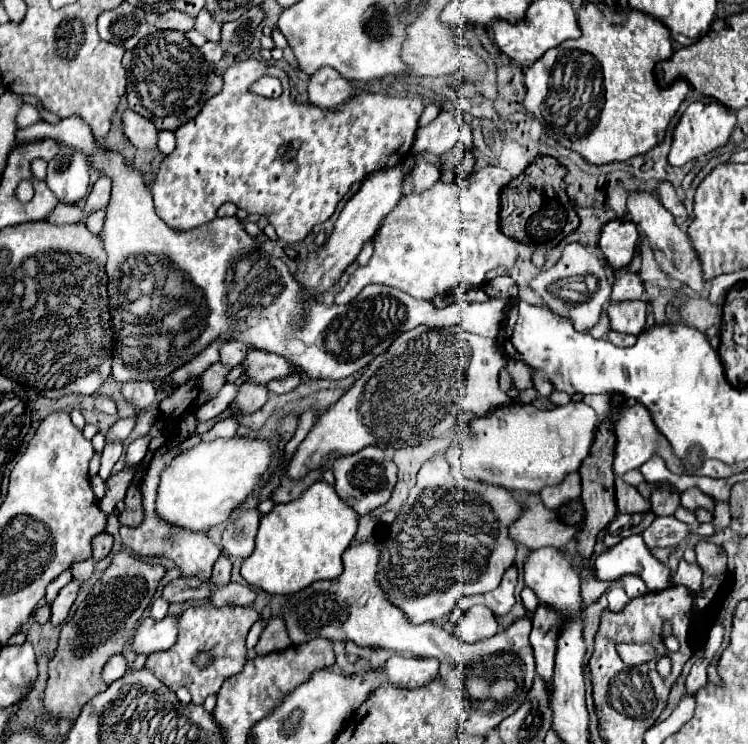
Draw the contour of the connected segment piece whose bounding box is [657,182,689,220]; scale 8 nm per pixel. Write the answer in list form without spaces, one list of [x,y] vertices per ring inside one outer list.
[[[661,182],[661,184],[657,186],[657,194],[659,194],[659,198],[661,198],[661,204],[663,204],[675,218],[683,218],[683,220],[689,218],[689,214],[687,214],[687,210],[685,210],[685,204],[679,200],[679,196],[677,196],[673,184]]]

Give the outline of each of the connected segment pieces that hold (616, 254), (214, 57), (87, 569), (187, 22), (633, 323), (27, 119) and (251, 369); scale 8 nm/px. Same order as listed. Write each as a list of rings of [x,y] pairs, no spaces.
[[[611,220],[603,226],[599,246],[603,254],[607,256],[607,262],[619,270],[625,268],[637,248],[639,242],[639,230],[631,220]]]
[[[205,42],[201,46],[201,52],[203,52],[205,60],[209,60],[209,62],[219,62],[221,56],[223,56],[223,50],[221,50],[219,42]]]
[[[87,558],[87,560],[83,560],[83,562],[73,564],[73,566],[71,566],[71,572],[73,572],[75,578],[79,578],[81,582],[85,582],[85,580],[89,580],[89,576],[93,574],[95,564],[97,564],[95,558]]]
[[[171,10],[171,12],[165,12],[163,16],[157,18],[155,22],[155,28],[159,30],[179,30],[179,32],[189,32],[193,30],[195,26],[195,18],[185,14],[185,12],[177,12],[177,10]]]
[[[629,300],[629,302],[611,302],[607,308],[611,330],[623,334],[641,334],[645,328],[647,316],[647,302],[643,300]]]
[[[23,104],[23,108],[17,114],[17,128],[27,128],[27,126],[33,126],[33,124],[37,124],[41,120],[43,118],[41,118],[39,110],[33,104]]]
[[[249,350],[245,364],[247,364],[245,370],[247,378],[257,384],[267,384],[271,380],[281,380],[299,372],[287,358],[265,350]]]

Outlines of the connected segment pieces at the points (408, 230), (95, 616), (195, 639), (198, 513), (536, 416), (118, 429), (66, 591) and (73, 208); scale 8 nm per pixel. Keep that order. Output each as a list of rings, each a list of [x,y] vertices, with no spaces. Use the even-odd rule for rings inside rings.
[[[487,166],[473,172],[465,182],[437,182],[421,194],[407,194],[401,198],[397,208],[385,218],[383,228],[373,236],[373,256],[367,266],[357,268],[349,278],[347,286],[335,294],[335,304],[347,304],[367,284],[385,284],[407,292],[417,300],[433,300],[437,294],[451,294],[457,288],[479,288],[485,284],[485,274],[497,266],[511,268],[517,262],[519,242],[501,232],[499,222],[499,194],[505,184],[511,182],[511,174],[497,166]]]
[[[117,552],[109,564],[109,568],[105,570],[105,574],[97,580],[97,584],[93,586],[91,594],[79,604],[79,608],[75,610],[73,616],[69,616],[63,624],[61,624],[61,634],[59,634],[59,642],[57,642],[57,650],[55,656],[49,662],[49,680],[47,680],[47,688],[45,688],[45,696],[43,696],[43,708],[47,710],[49,716],[57,718],[57,720],[75,720],[83,708],[85,702],[89,702],[95,694],[107,690],[107,684],[101,678],[101,670],[105,666],[105,662],[109,660],[109,656],[117,654],[123,650],[123,646],[127,644],[129,636],[133,634],[133,630],[137,628],[145,608],[149,608],[149,604],[153,602],[155,590],[159,586],[159,580],[165,576],[165,568],[157,562],[147,562],[141,560],[129,552]]]
[[[211,606],[211,608],[187,608],[181,616],[179,616],[179,638],[175,642],[173,648],[165,650],[165,652],[153,652],[147,658],[145,668],[149,668],[171,692],[177,692],[181,686],[187,686],[187,690],[193,696],[193,704],[203,704],[207,696],[217,694],[219,688],[223,686],[223,682],[235,674],[239,674],[247,662],[247,646],[245,646],[245,638],[249,628],[259,620],[259,614],[255,608],[251,606]],[[199,652],[209,652],[213,656],[211,664],[206,668],[199,668],[193,664],[193,656]]]
[[[247,436],[217,438],[181,452],[161,474],[157,492],[157,514],[169,524],[189,530],[209,530],[223,524],[235,508],[259,486],[273,458],[271,442]]]
[[[513,402],[475,420],[467,434],[457,434],[449,446],[449,462],[453,472],[465,478],[477,478],[507,490],[539,492],[545,486],[561,484],[567,474],[579,470],[589,454],[595,430],[597,414],[583,402],[569,402],[549,410]]]
[[[121,418],[119,422],[109,426],[109,430],[105,434],[105,442],[123,442],[131,434],[131,430],[133,430],[133,426],[129,426],[127,418]]]
[[[73,578],[73,580],[59,592],[59,596],[53,600],[53,604],[51,604],[51,622],[53,622],[53,624],[61,624],[61,622],[67,618],[69,608],[73,606],[73,602],[75,602],[75,598],[77,598],[77,594],[79,594],[79,586],[81,586],[81,582]]]
[[[83,202],[77,204],[57,204],[57,208],[47,216],[51,224],[73,224],[83,220]]]

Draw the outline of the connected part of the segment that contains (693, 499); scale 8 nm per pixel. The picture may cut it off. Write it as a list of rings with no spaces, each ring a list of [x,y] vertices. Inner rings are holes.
[[[689,488],[681,494],[681,506],[689,508],[689,510],[695,510],[695,508],[707,508],[707,510],[713,510],[715,506],[715,500],[711,496],[707,496],[705,492],[701,492],[699,488]]]

